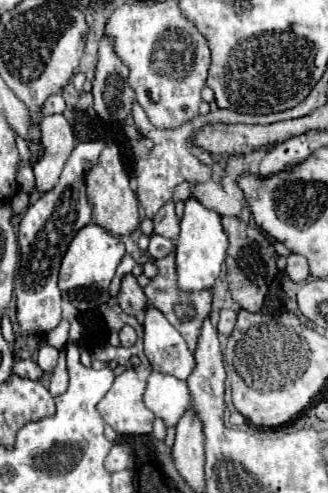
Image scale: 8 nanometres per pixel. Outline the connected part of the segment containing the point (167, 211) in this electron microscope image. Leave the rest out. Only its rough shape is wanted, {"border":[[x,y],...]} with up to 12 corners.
{"border":[[169,200],[153,218],[155,234],[177,240],[179,218]]}

